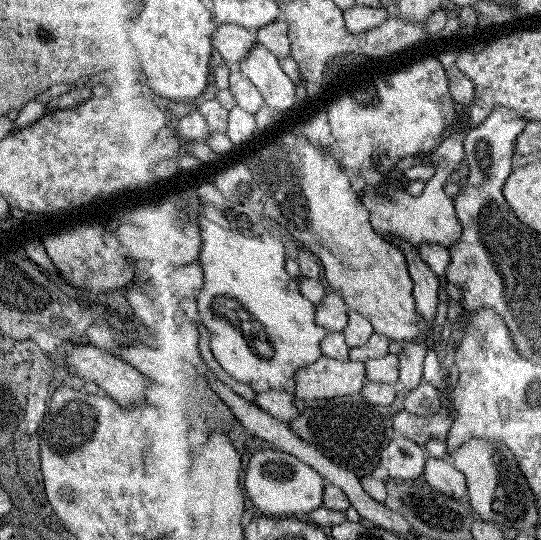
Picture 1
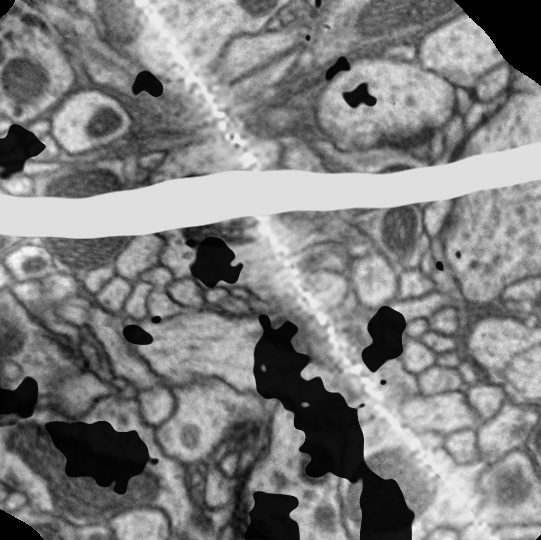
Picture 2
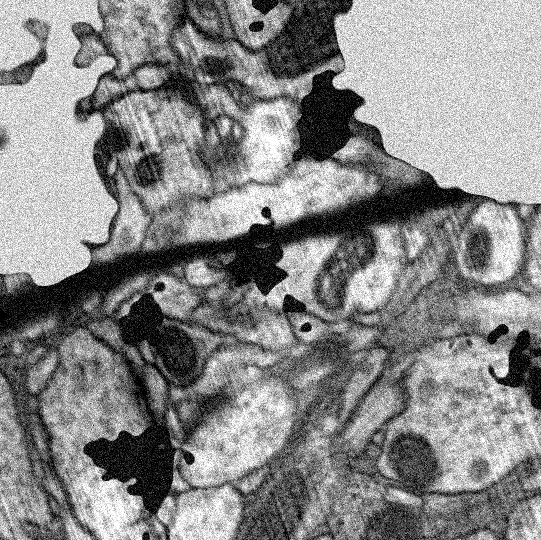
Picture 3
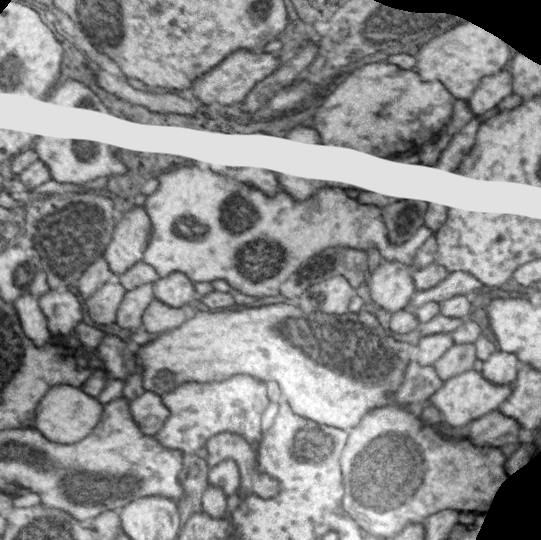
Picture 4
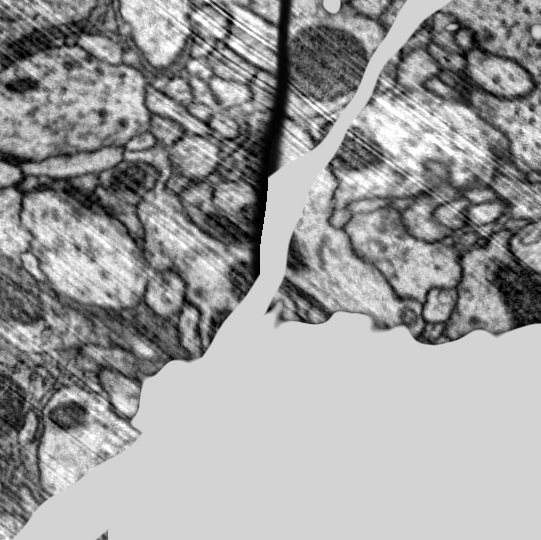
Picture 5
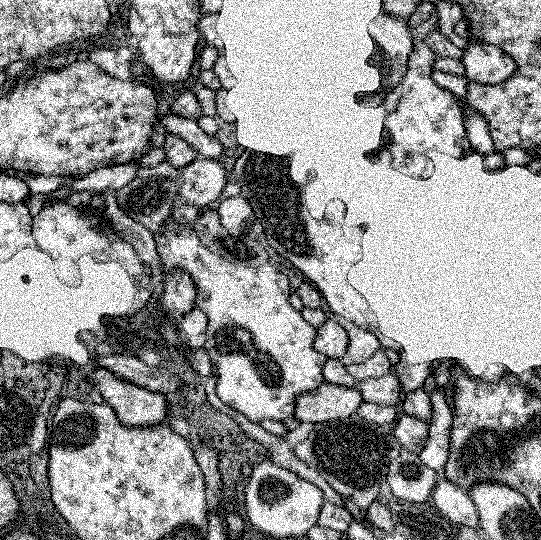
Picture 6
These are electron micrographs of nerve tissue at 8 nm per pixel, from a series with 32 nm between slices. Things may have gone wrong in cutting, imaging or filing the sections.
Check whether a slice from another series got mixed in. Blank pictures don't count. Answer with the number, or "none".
none

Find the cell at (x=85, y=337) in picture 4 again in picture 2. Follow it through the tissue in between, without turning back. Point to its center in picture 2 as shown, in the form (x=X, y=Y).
(x=74, y=310)

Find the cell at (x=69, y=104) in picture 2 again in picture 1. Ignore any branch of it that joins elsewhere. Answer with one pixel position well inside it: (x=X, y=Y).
(x=278, y=484)

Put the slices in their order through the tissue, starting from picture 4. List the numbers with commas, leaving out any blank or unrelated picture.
4, 5, 6, 2, 3, 1

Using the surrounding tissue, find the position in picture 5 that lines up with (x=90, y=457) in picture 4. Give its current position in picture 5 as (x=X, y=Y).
(x=501, y=321)

